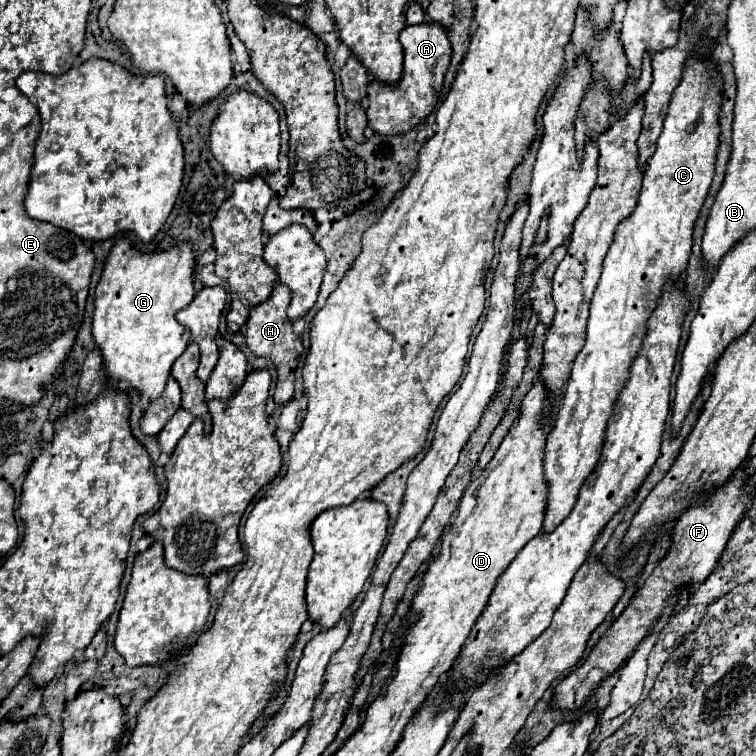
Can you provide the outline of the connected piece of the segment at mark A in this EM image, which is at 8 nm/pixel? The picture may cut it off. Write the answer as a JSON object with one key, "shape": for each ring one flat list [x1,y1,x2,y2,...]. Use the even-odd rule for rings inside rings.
{"shape":[[440,23,408,25,400,33,400,43,404,47,404,73,400,85,390,87,376,81,368,85,368,125,384,137,408,133,432,113,452,57,452,45]]}

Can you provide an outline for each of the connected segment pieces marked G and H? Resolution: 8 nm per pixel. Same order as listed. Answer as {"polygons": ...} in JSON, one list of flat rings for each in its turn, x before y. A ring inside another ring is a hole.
{"polygons":[[[124,237,116,241,106,257,96,287,92,335,102,349,108,375,134,387,146,401,164,391,172,363,190,341,190,331,176,321,176,313,192,303,196,295,194,267,194,251,186,241,168,251,142,253]],[[278,285,270,299,256,305,250,311,250,319,246,323,246,345,260,357,270,357,272,363,276,365,278,371,278,385,276,385,276,393,274,393,274,401,284,405,292,399,294,395,294,371,298,367,298,359,302,355,302,341,300,337,294,335,292,331,292,321,286,315,286,309,290,305,290,289,286,285]]]}

